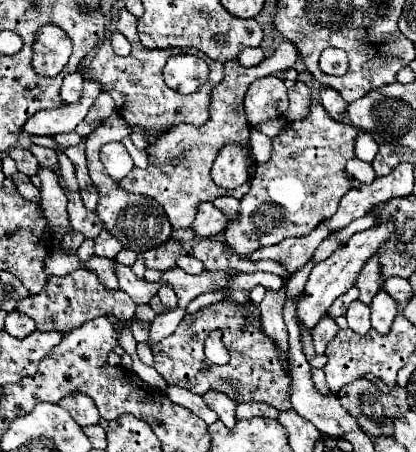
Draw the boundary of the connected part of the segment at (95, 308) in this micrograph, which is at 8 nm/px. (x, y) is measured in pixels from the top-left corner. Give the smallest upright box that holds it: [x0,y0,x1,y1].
[16,269,136,335]

